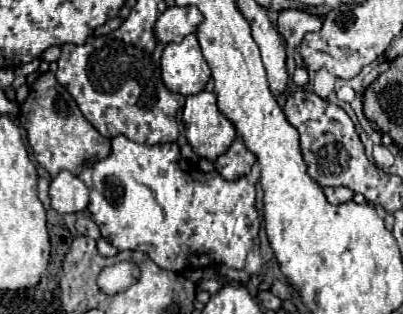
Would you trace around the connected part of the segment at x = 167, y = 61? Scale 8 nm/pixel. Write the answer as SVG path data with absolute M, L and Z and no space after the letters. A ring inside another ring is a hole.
M196 35L182 43L168 43L162 53L162 81L172 93L184 97L198 95L210 79L210 69L202 57Z

